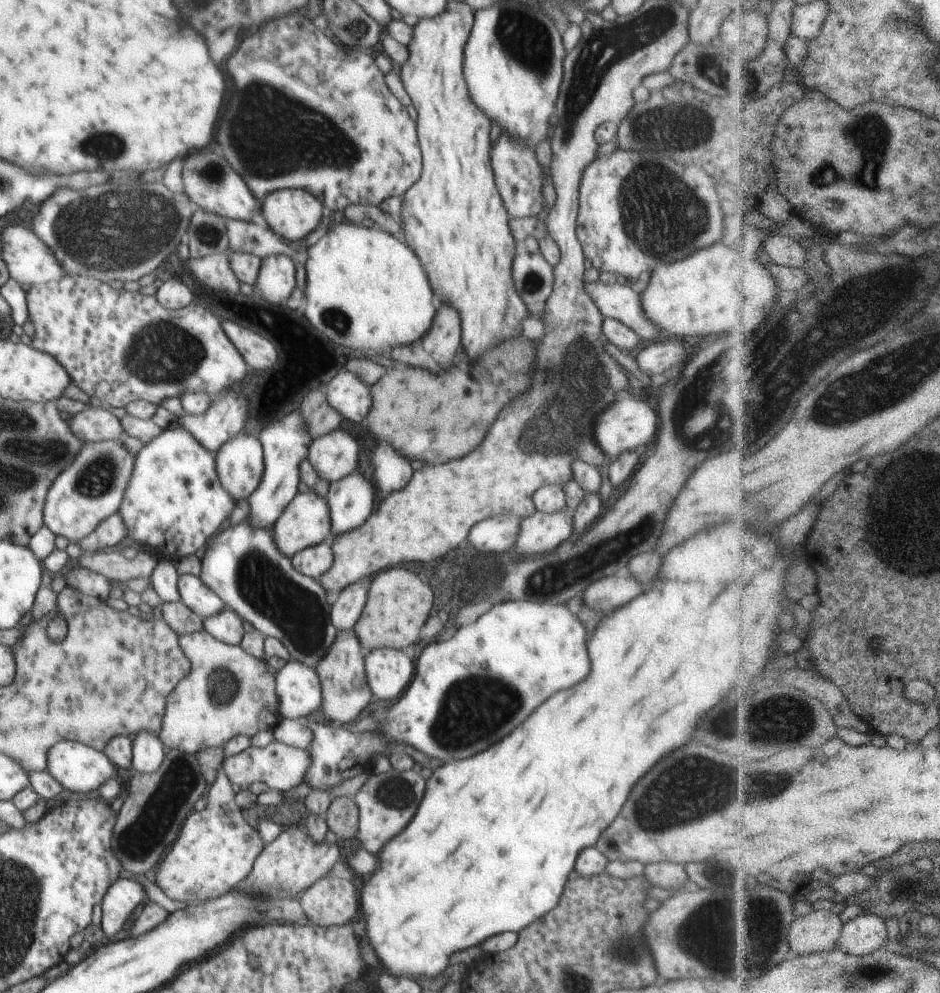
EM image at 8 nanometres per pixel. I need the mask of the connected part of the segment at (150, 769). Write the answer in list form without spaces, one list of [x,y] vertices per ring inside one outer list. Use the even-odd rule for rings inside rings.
[[[140,731],[132,741],[131,766],[138,773],[155,773],[162,764],[166,748],[153,732]]]

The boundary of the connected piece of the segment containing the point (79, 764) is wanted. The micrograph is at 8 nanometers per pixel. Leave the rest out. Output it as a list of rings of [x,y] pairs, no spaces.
[[[74,741],[56,743],[47,752],[47,770],[66,790],[90,792],[114,777],[115,764],[98,749]]]

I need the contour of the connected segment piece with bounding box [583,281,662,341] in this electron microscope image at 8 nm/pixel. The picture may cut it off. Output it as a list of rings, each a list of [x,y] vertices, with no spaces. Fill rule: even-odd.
[[[602,281],[583,282],[583,289],[603,317],[617,320],[633,330],[640,339],[662,337],[659,327],[646,318],[641,305],[641,293],[634,287],[619,282],[605,284]]]

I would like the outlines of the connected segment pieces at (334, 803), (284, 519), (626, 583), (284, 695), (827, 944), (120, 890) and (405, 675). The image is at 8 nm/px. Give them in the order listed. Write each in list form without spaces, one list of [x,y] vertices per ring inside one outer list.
[[[336,796],[330,802],[327,812],[329,830],[340,840],[349,839],[357,834],[359,827],[359,810],[349,796]]]
[[[314,490],[296,493],[273,524],[273,533],[279,551],[288,558],[306,547],[313,547],[330,541],[332,536],[331,514],[327,500]]]
[[[614,574],[590,583],[582,594],[582,604],[598,612],[612,612],[612,608],[620,608],[638,594],[640,588],[636,580]]]
[[[289,658],[275,679],[282,719],[310,720],[319,714],[323,696],[314,667]]]
[[[814,909],[809,915],[796,918],[788,937],[793,954],[801,956],[836,950],[845,926],[841,915],[831,910]]]
[[[134,878],[118,879],[103,896],[101,927],[104,936],[116,936],[132,912],[148,902],[146,888]]]
[[[374,649],[365,655],[366,682],[380,700],[400,697],[414,676],[414,664],[400,649]]]

